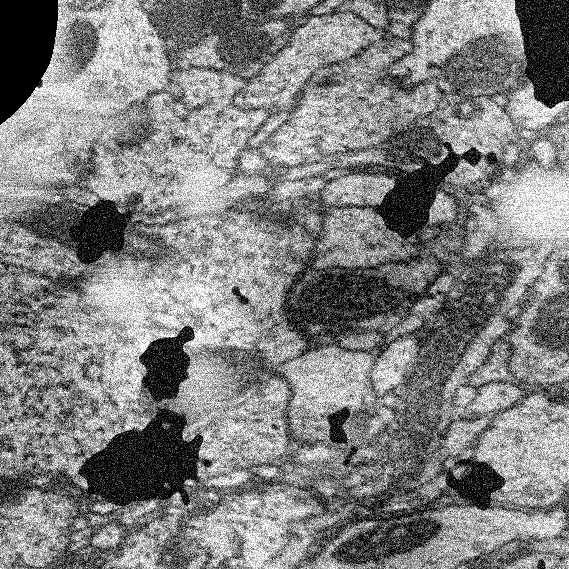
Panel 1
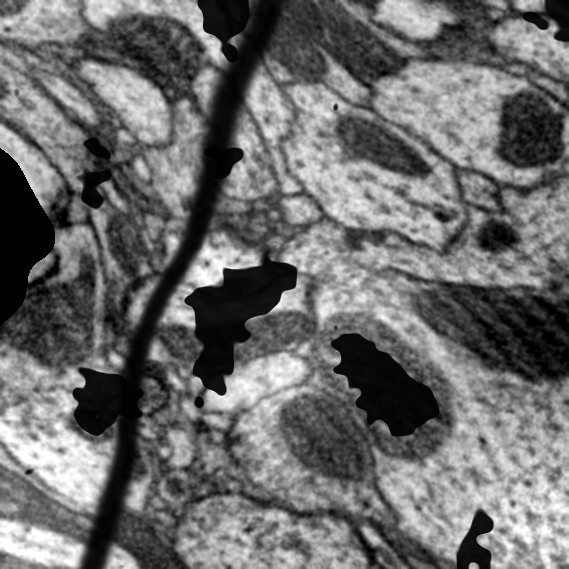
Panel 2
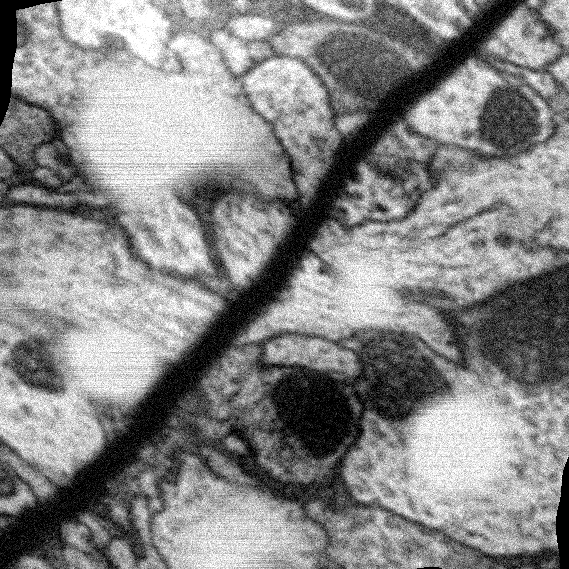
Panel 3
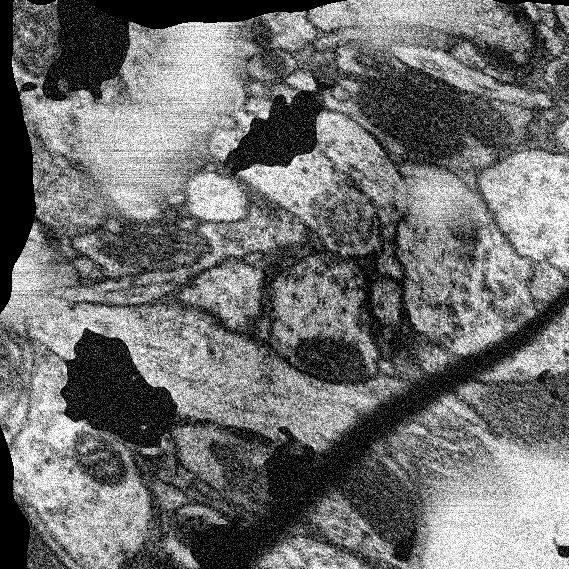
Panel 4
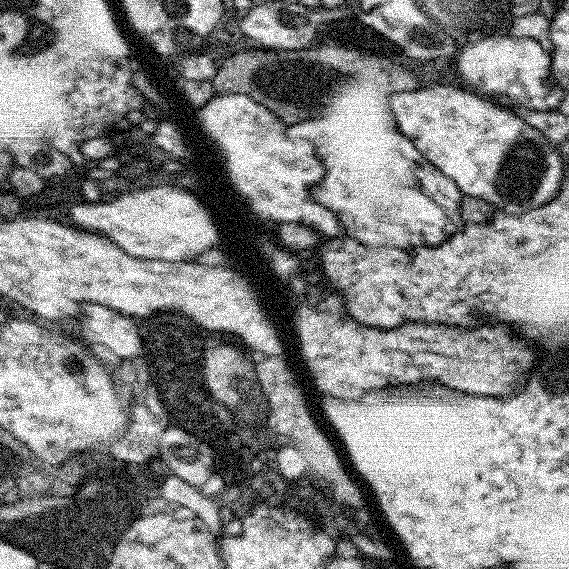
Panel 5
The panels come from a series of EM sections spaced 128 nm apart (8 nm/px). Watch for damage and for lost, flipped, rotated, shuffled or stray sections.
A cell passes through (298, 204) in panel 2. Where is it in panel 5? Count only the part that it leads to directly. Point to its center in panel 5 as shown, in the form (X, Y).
(300, 240)

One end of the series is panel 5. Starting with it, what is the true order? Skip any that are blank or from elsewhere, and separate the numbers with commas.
5, 3, 4, 2, 1

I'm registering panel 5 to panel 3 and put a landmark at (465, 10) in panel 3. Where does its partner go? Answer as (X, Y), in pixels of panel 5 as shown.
(426, 14)

